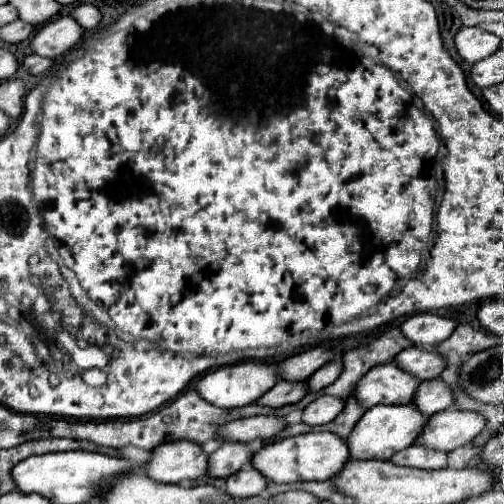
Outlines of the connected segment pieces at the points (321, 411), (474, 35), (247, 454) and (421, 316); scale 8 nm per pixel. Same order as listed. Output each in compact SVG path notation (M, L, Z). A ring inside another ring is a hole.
M321 395L305 407L303 423L307 423L307 425L325 425L325 423L333 421L333 417L337 417L337 413L341 411L341 405L343 405L343 401L339 397Z
M463 27L455 35L455 47L467 63L477 63L501 47L501 39L495 33L487 33L479 27Z
M225 441L217 451L209 455L207 475L215 479L227 479L229 475L237 473L243 465L247 465L251 461L251 455L253 455L251 445Z
M415 313L401 325L401 331L413 345L429 349L445 341L455 331L455 327L457 323L453 319L433 313Z

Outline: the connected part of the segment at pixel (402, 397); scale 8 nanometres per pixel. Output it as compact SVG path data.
M385 363L373 367L361 381L357 381L353 389L353 397L365 407L371 409L375 405L405 405L409 397L413 397L413 389L417 389L419 379L403 373L395 363Z

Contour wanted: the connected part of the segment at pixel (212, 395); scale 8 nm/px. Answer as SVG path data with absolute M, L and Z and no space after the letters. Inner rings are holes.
M245 361L245 363L237 363L237 365L227 365L227 367L219 367L215 371L209 371L207 375L203 375L199 379L195 391L211 405L217 405L223 409L235 409L235 407L249 405L249 403L257 401L263 393L267 393L277 383L277 377L273 377L275 371L277 371L275 363Z

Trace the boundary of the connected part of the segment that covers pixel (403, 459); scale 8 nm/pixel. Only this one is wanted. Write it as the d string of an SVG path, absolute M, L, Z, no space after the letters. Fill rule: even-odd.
M417 443L395 453L391 459L395 465L413 467L413 469L443 469L447 467L447 453L437 453L429 449L421 449Z

